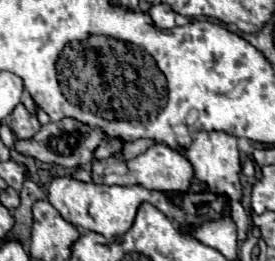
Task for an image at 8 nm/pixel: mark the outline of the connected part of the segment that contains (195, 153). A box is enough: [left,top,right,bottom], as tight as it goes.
[185,132,241,200]

